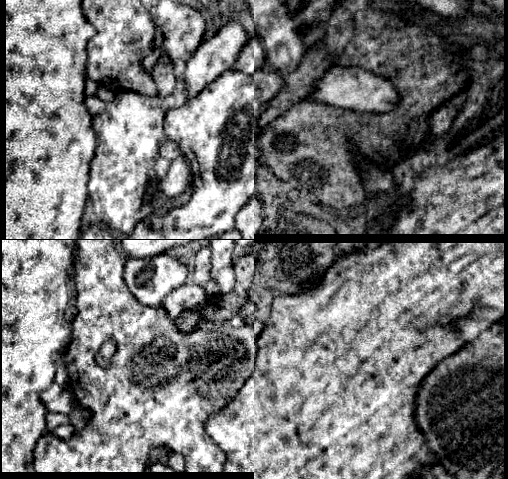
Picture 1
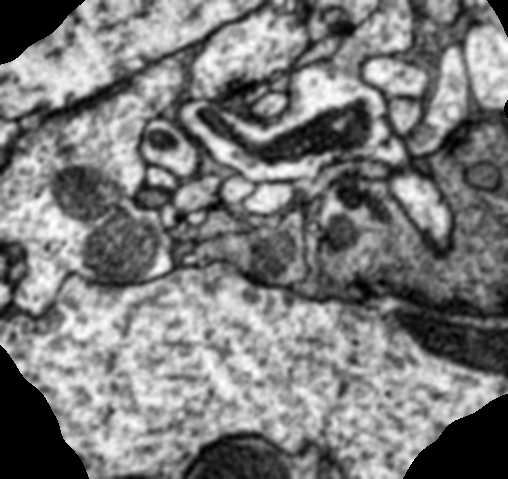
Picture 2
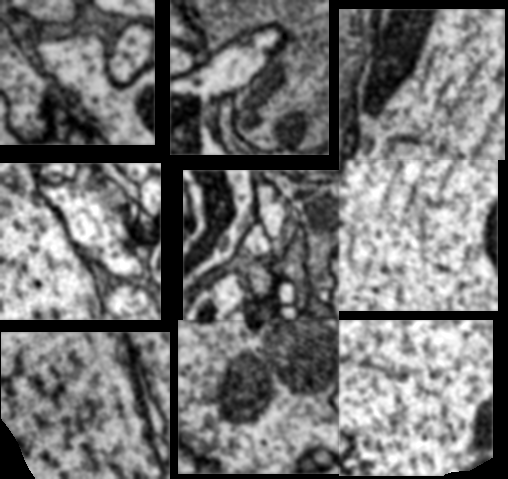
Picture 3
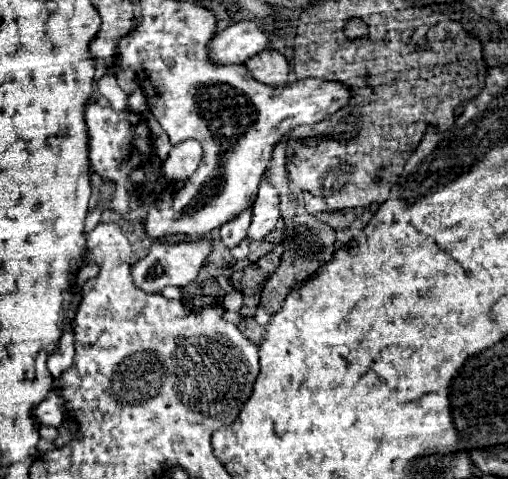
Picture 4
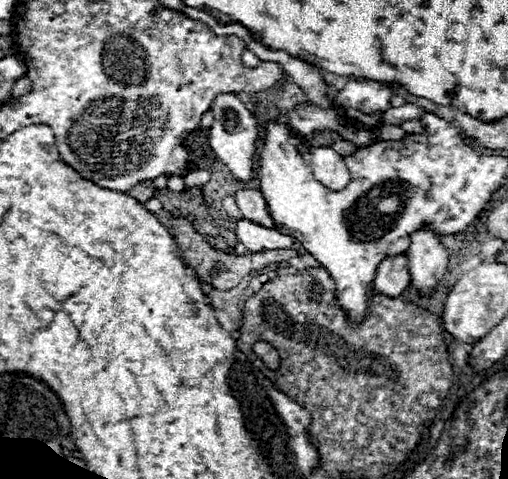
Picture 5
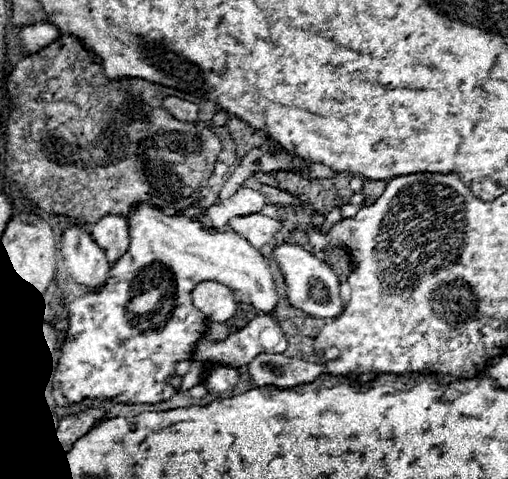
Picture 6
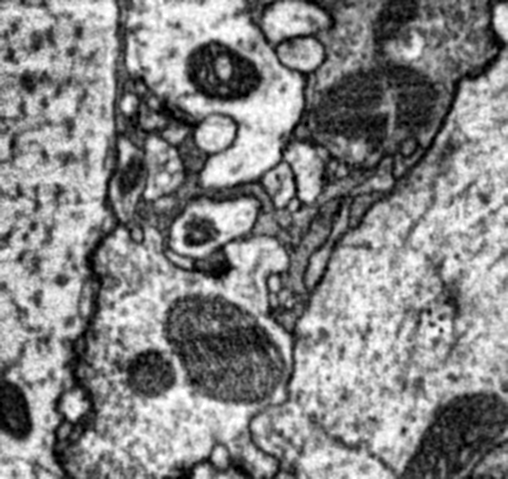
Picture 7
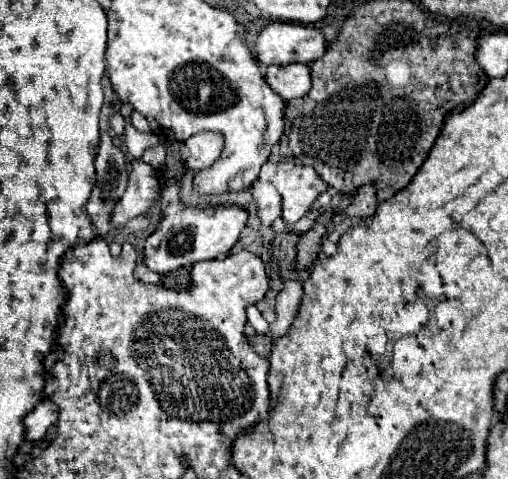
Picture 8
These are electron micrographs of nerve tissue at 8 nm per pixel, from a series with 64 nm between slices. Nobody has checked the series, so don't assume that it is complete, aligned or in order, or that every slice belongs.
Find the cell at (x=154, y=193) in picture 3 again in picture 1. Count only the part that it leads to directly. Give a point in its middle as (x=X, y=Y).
(x=180, y=176)

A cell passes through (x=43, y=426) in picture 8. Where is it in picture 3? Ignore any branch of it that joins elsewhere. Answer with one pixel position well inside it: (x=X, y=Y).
(x=184, y=464)

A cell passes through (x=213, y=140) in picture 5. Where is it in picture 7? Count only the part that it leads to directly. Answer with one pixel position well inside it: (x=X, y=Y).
(x=206, y=226)

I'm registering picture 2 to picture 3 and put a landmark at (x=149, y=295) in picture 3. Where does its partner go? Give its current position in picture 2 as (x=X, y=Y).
(x=177, y=105)

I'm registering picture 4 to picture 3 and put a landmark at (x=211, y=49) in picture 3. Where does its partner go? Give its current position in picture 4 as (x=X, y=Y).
(x=299, y=73)

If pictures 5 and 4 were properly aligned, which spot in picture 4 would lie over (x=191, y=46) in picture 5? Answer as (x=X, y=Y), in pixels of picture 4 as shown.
(x=101, y=321)

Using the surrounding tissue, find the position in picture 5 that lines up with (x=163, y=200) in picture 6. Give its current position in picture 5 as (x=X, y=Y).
(x=326, y=286)

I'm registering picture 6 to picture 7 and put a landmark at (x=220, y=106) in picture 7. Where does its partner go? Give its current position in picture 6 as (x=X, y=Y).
(x=183, y=297)

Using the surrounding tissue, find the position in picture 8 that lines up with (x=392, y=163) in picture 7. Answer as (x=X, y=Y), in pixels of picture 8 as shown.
(x=371, y=190)

